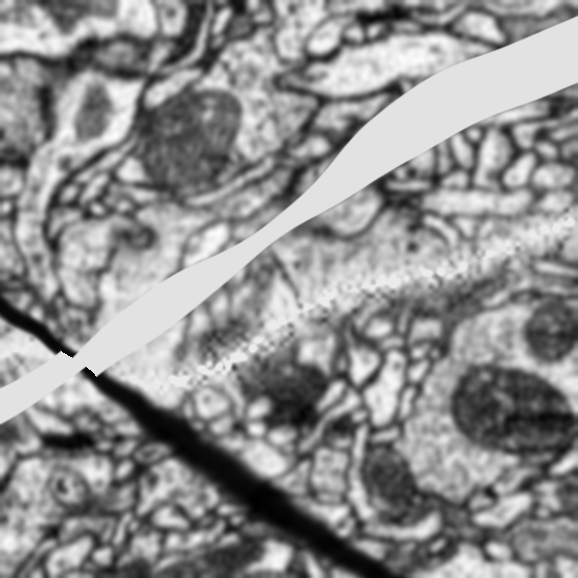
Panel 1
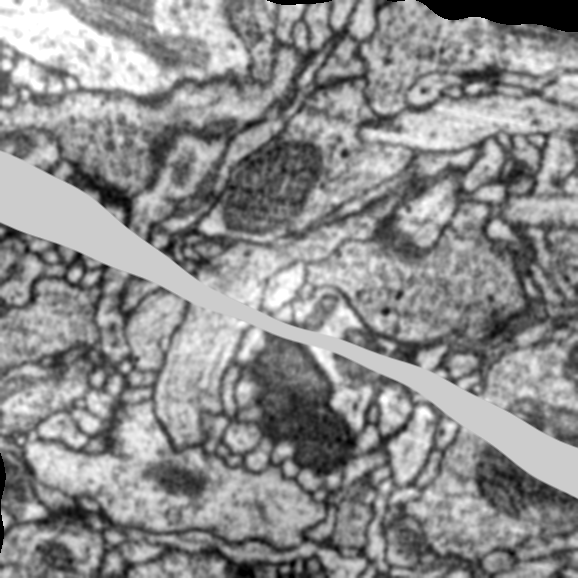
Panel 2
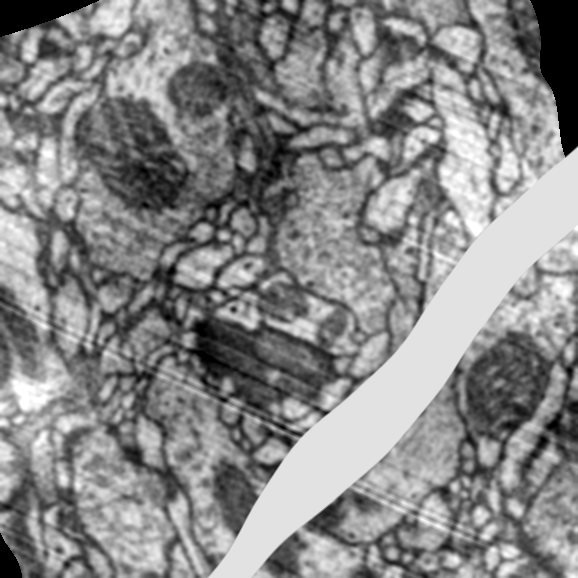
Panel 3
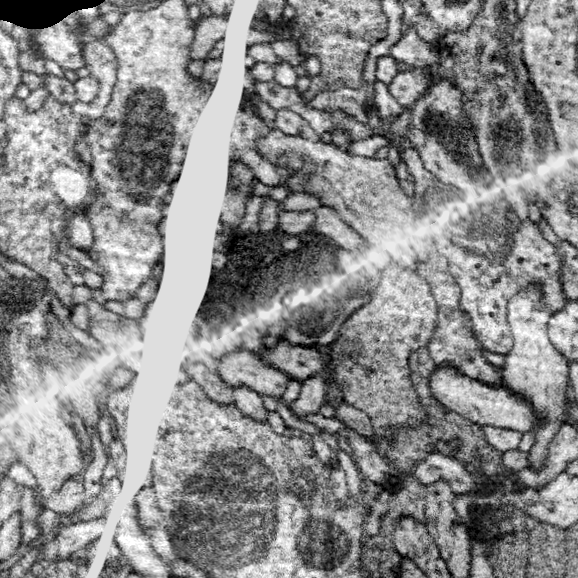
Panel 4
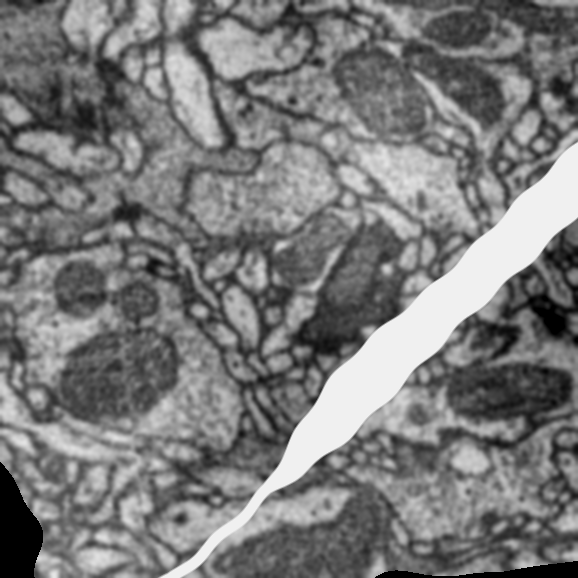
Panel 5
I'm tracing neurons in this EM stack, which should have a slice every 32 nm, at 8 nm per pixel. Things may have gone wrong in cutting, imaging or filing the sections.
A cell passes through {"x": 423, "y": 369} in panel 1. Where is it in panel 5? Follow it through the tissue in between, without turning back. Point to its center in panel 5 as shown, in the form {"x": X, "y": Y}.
{"x": 218, "y": 333}

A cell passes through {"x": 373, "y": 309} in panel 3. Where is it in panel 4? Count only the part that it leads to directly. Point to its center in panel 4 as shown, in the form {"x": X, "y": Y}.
{"x": 367, "y": 362}

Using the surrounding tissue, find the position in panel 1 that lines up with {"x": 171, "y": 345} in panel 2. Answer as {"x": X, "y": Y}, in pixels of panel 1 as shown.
{"x": 99, "y": 280}

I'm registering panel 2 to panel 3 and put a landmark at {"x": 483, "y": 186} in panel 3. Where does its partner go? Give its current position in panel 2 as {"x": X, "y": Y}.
{"x": 425, "y": 113}

